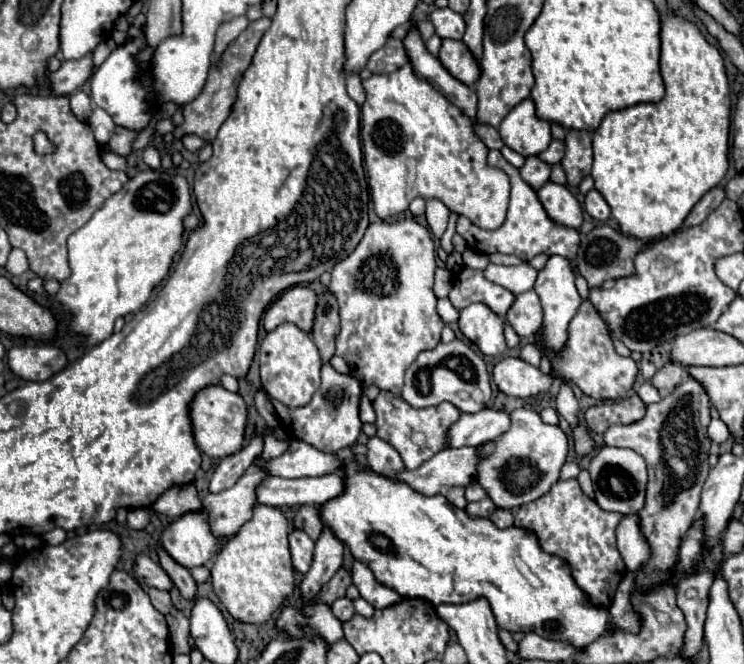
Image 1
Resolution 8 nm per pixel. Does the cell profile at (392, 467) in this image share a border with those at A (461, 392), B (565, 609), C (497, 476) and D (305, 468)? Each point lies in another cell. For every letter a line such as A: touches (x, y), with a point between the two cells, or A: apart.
A: apart
B: touches (381, 474)
C: apart
D: apart

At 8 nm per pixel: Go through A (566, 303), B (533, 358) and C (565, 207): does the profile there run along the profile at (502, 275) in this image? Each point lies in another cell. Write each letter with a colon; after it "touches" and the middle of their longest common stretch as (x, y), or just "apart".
A: touches (535, 279)
B: apart
C: apart

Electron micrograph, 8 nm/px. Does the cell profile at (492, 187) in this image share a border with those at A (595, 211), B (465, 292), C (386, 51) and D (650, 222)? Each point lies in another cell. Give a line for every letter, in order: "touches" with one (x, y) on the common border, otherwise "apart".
A: apart
B: apart
C: touches (392, 71)
D: apart

